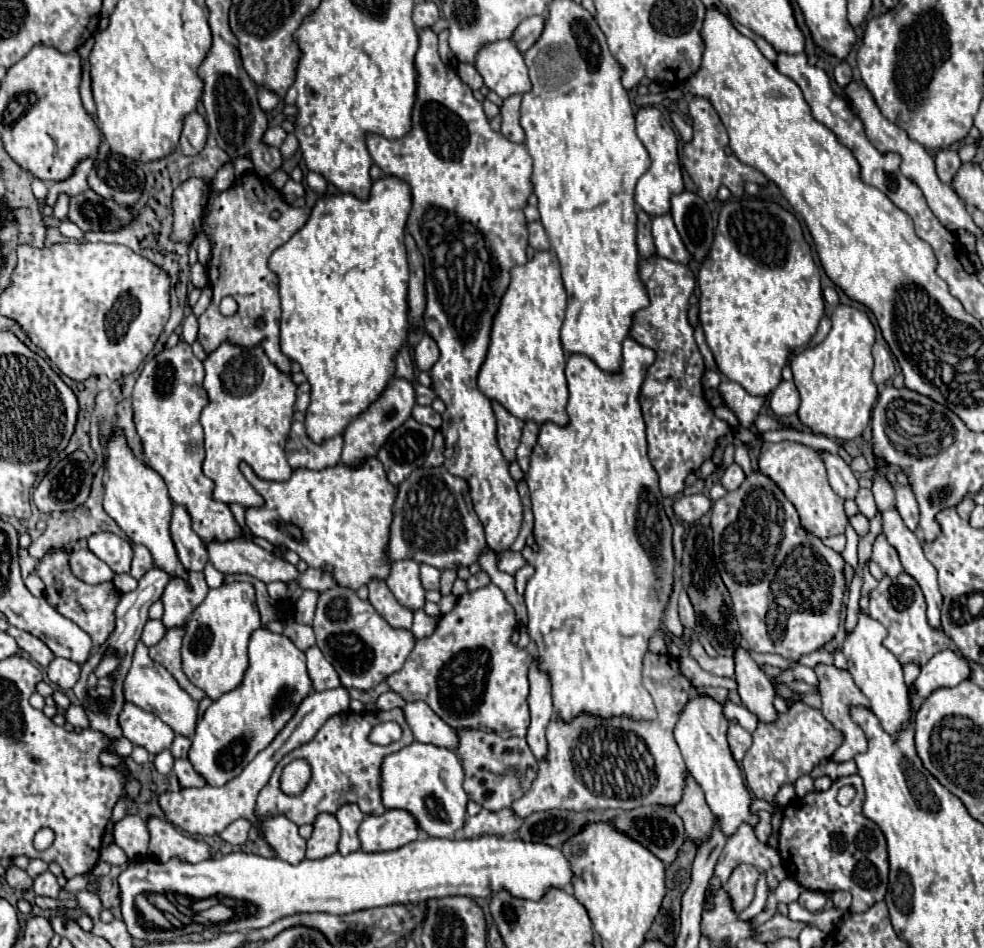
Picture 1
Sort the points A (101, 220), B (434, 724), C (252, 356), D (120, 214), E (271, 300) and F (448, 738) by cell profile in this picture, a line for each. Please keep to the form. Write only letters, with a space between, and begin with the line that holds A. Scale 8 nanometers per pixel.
A D
B F
C
E

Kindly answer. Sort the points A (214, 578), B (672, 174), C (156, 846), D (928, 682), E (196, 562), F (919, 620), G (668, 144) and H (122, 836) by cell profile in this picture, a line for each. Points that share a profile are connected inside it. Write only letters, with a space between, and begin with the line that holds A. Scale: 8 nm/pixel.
A
B G
C
D
E
F
H

